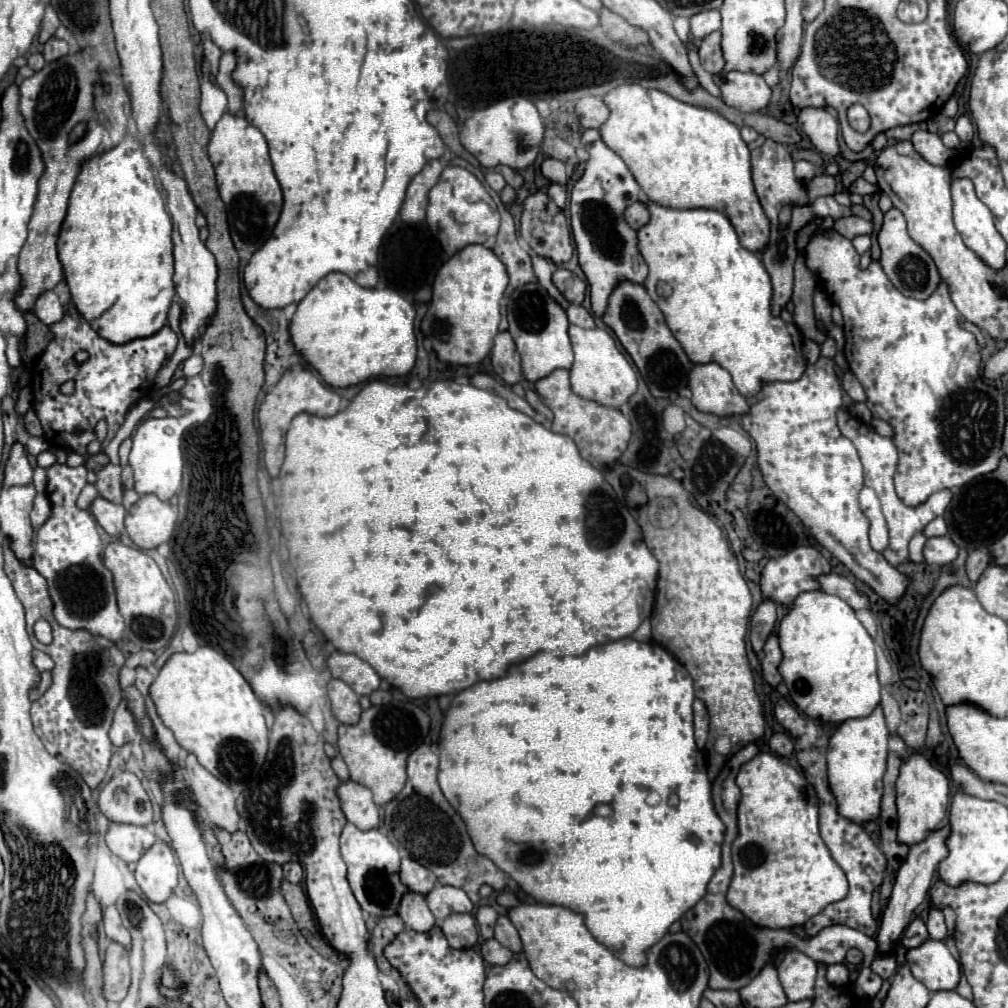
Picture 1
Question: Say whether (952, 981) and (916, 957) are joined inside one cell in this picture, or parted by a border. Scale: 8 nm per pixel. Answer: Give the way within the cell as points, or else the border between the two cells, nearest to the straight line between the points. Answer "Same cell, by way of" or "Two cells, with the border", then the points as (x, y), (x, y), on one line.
Same cell, by way of (934, 967)

